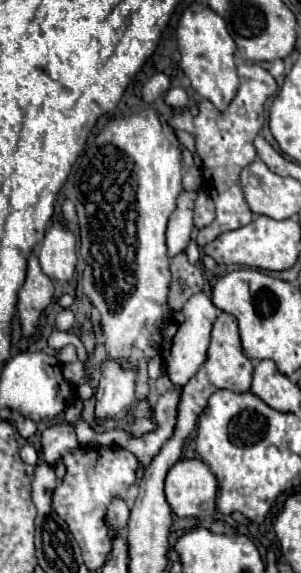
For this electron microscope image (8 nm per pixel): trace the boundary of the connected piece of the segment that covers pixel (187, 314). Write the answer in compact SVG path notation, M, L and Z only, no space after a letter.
M203 292L193 294L187 304L173 316L171 324L167 326L167 342L165 342L165 352L163 360L167 366L167 374L175 386L185 386L201 368L201 364L207 360L207 348L211 340L211 328L217 320L217 308L213 306L211 298L205 296Z

